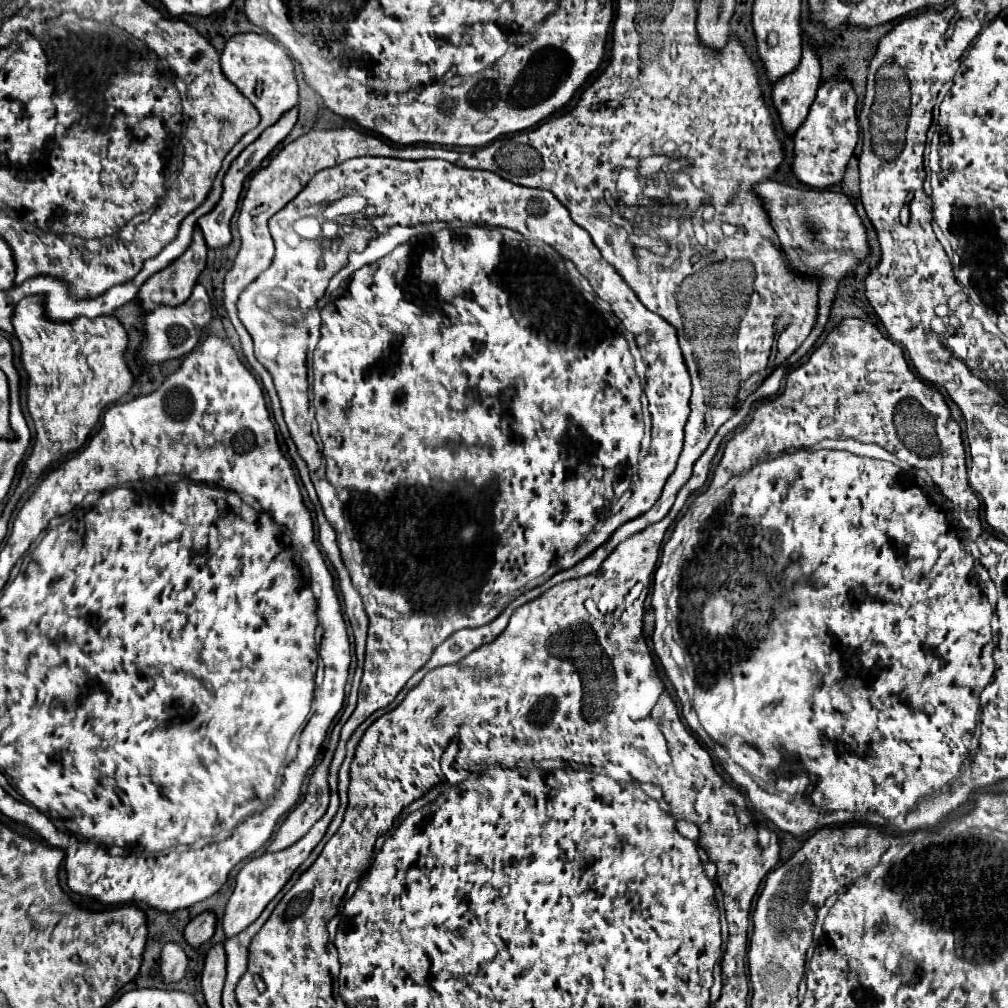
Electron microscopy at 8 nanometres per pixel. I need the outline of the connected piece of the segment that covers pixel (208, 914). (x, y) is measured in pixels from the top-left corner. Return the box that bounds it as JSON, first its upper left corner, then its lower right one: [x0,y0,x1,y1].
[185,911,217,947]

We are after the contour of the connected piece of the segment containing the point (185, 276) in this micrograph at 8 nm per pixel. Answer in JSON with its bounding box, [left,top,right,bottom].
[139,227,207,311]

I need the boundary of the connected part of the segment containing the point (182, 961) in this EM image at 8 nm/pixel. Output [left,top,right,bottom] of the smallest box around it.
[161,943,187,983]

